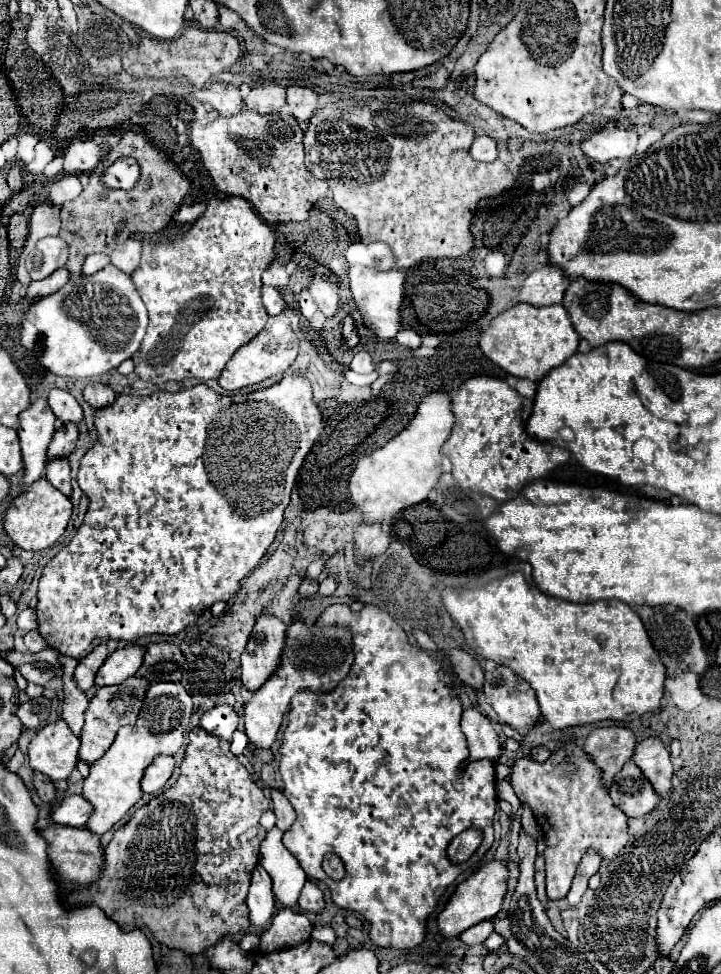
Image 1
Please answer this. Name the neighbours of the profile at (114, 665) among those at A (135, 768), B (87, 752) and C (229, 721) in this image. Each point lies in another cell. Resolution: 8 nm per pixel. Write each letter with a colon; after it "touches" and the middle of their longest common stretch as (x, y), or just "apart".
A: apart
B: touches (117, 683)
C: apart

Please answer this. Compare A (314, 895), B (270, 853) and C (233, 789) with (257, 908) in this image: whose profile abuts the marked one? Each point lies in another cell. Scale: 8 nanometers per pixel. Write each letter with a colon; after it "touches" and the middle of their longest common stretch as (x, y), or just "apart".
A: apart
B: touches (270, 878)
C: touches (246, 896)

